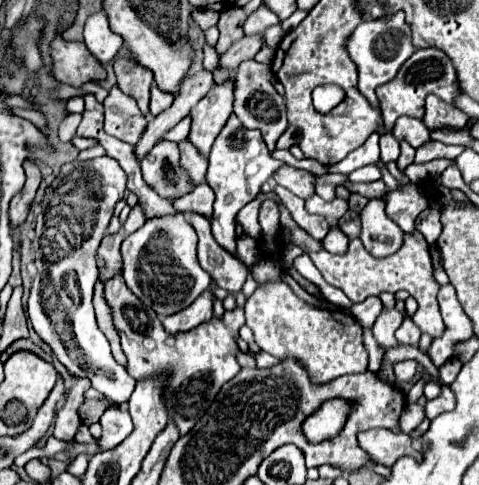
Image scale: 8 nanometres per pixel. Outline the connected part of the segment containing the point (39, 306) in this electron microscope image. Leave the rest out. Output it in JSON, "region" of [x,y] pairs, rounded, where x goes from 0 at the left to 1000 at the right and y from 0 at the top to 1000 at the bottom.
{"region":[[[232,322],[127,342],[115,375],[98,388],[94,437],[73,466],[77,569],[65,590],[56,647],[77,689],[111,718],[140,763],[190,784],[223,825],[261,833],[282,804],[282,784],[232,734],[228,705],[203,676],[194,643],[194,590],[207,573],[203,515],[236,445],[240,421],[261,404],[265,363]]]}

